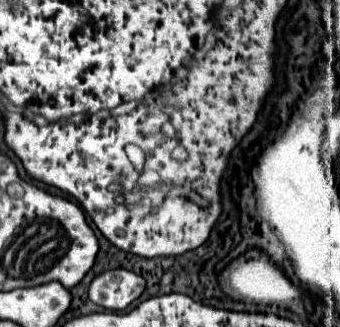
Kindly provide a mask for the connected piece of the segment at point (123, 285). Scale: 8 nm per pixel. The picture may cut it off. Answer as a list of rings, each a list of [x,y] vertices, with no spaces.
[[[106,270],[90,284],[90,300],[106,310],[126,310],[144,292],[144,278],[130,270]]]

